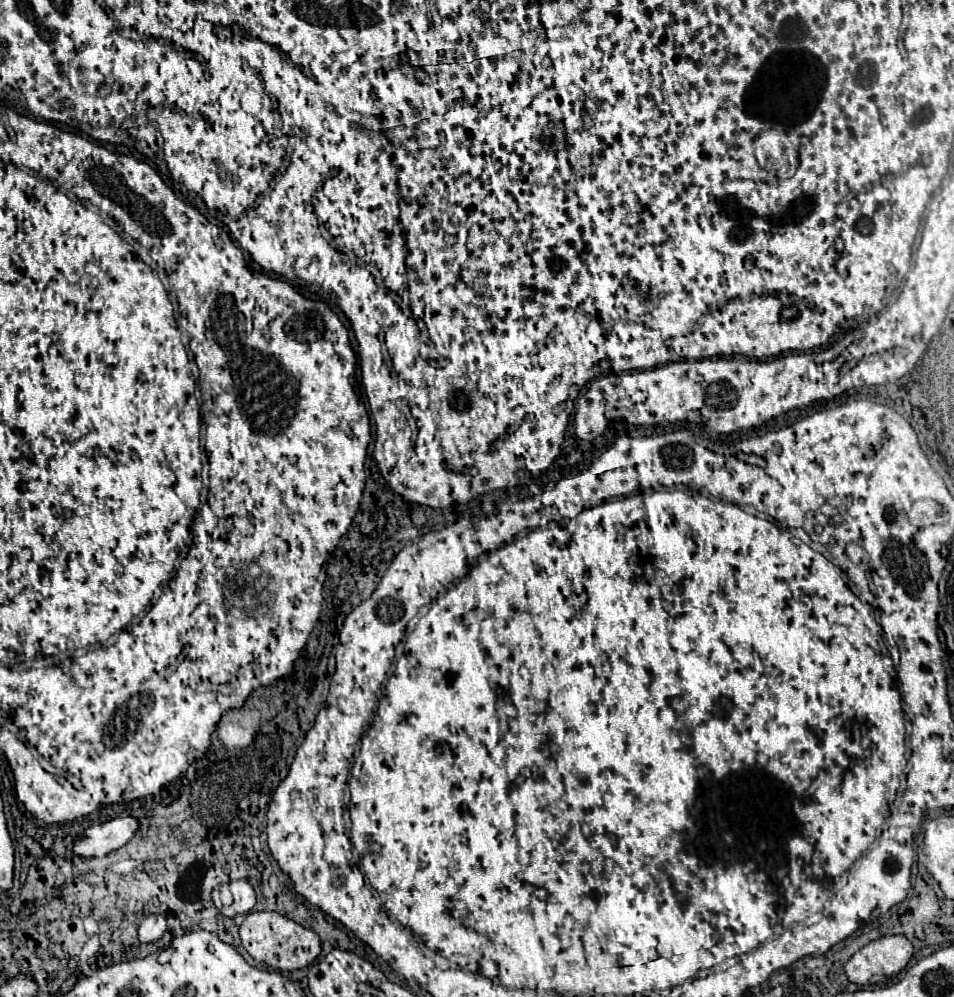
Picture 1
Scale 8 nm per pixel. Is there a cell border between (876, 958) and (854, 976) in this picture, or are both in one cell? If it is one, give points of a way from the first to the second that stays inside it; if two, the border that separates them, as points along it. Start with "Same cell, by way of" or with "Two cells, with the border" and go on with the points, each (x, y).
Same cell, by way of (867, 967)

